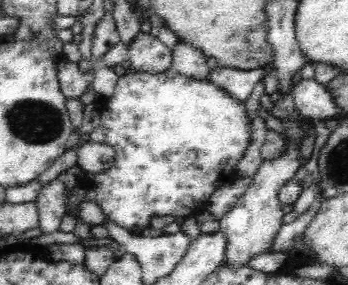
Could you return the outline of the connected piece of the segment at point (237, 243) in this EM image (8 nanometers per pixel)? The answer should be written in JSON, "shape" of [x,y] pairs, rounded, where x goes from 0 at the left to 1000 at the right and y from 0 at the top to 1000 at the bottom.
{"shape":[[[845,393],[822,425],[816,425],[816,488],[822,488],[822,537],[793,551],[793,558],[759,561],[747,593],[736,600],[736,614],[724,618],[721,646],[701,674],[701,684],[684,698],[684,712],[661,733],[638,768],[632,768],[632,814],[649,839],[649,888],[641,895],[644,923],[655,923],[667,944],[701,940],[713,930],[713,916],[724,902],[741,902],[753,888],[770,888],[782,867],[782,846],[793,832],[793,818],[810,796],[810,709],[799,691],[810,649],[822,649],[833,635],[851,600],[862,600],[862,502],[879,474],[897,474],[897,432],[885,439],[879,418],[862,393]]]}

